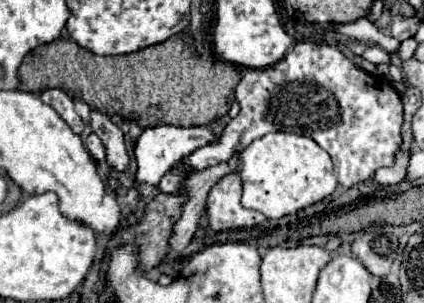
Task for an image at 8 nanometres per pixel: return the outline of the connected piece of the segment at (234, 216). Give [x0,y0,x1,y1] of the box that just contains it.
[207,175,265,229]

